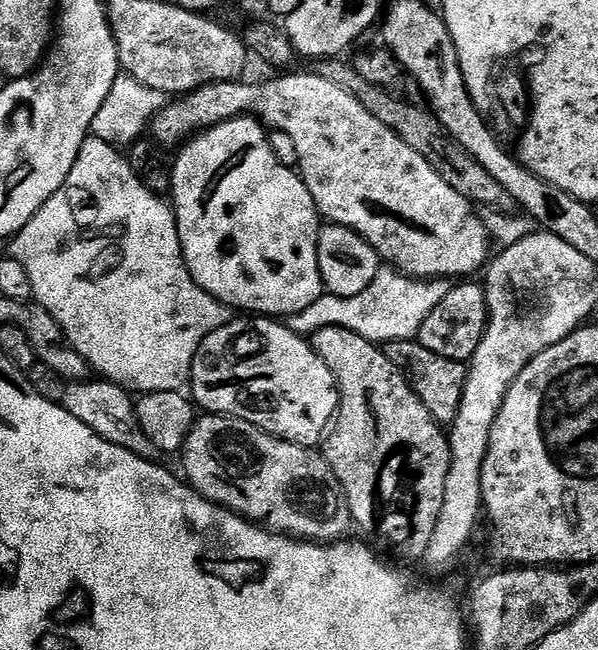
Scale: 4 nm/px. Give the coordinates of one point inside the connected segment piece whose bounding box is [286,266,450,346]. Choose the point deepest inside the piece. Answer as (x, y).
(393, 307)

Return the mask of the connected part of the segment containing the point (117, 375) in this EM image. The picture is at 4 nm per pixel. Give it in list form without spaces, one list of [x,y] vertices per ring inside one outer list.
[[[122,72],[115,79],[114,86],[111,87],[101,109],[98,110],[98,114],[95,115],[91,130],[91,135],[94,138],[84,141],[82,150],[74,162],[74,170],[70,170],[70,178],[66,178],[63,190],[48,199],[42,206],[42,210],[38,210],[38,214],[34,214],[34,218],[30,218],[30,222],[26,222],[23,230],[17,236],[11,237],[10,240],[10,245],[12,244],[11,259],[22,262],[26,274],[30,274],[30,286],[35,303],[50,310],[50,314],[56,319],[60,329],[63,330],[64,337],[74,350],[78,350],[78,354],[82,354],[82,358],[88,363],[88,367],[93,373],[99,374],[105,380],[111,380],[112,383],[120,385],[121,388],[128,389],[129,393],[132,394],[179,392],[187,389],[192,378],[194,354],[198,354],[198,346],[207,336],[214,334],[214,330],[227,324],[230,319],[228,305],[223,304],[218,298],[206,294],[206,290],[202,290],[202,286],[198,286],[198,282],[194,282],[194,278],[184,261],[184,251],[178,238],[176,213],[165,201],[164,204],[160,201],[163,199],[157,193],[151,192],[144,185],[143,179],[138,175],[137,169],[126,159],[125,153],[123,151],[115,152],[110,146],[126,148],[136,143],[147,131],[153,117],[161,111],[165,103],[165,93],[154,90],[152,87],[143,86],[133,76]]]

